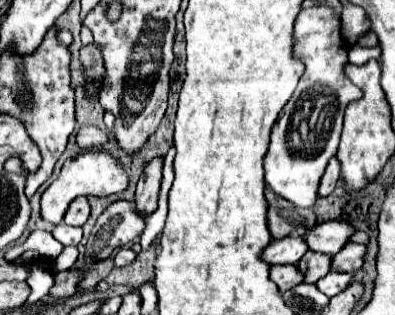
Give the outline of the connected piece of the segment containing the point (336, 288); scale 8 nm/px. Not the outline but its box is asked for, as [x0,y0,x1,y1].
[316,271,352,297]

